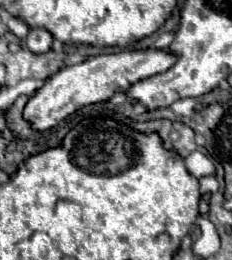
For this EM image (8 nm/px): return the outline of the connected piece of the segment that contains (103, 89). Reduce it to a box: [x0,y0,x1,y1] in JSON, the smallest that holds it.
[22,49,176,131]

